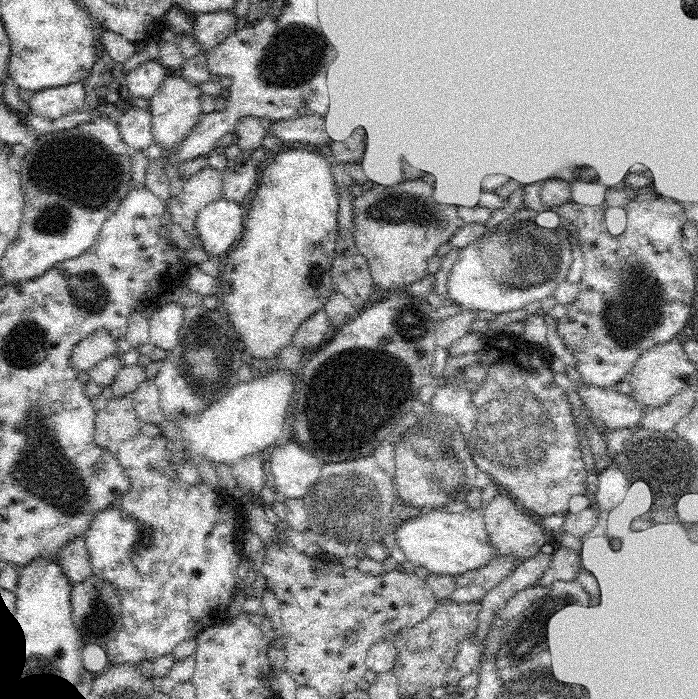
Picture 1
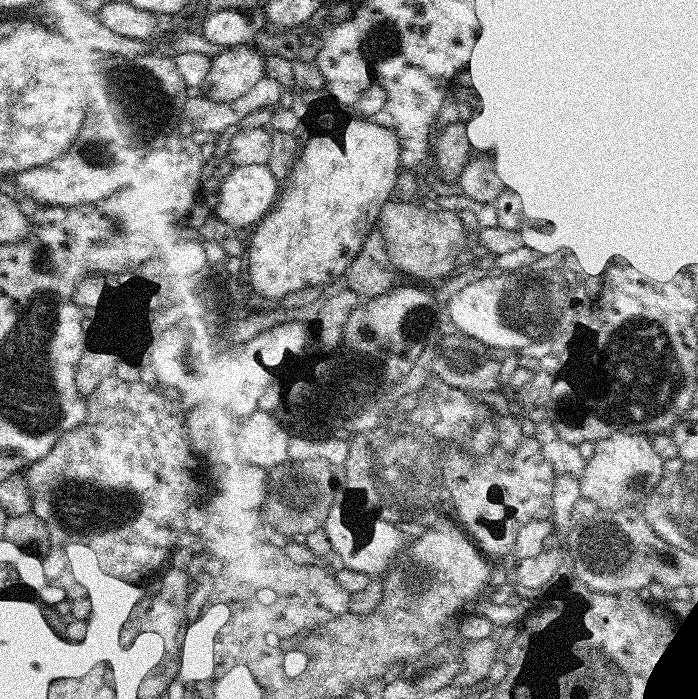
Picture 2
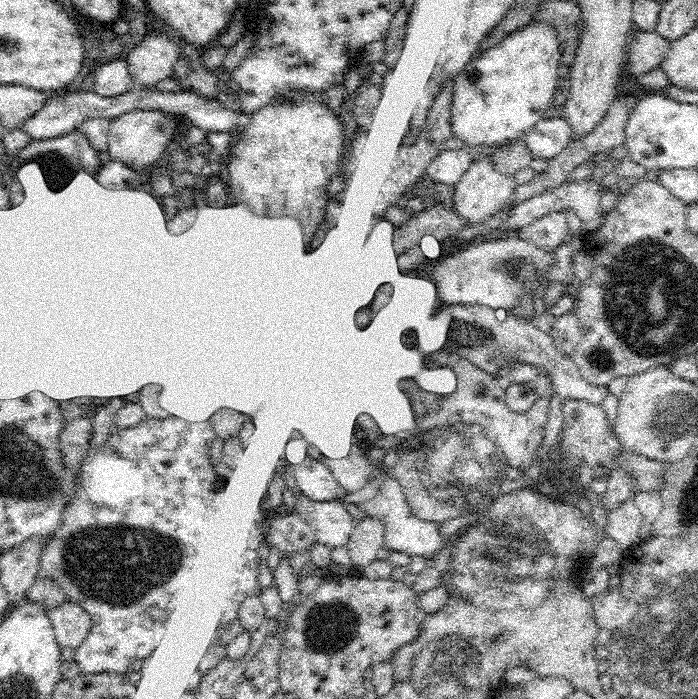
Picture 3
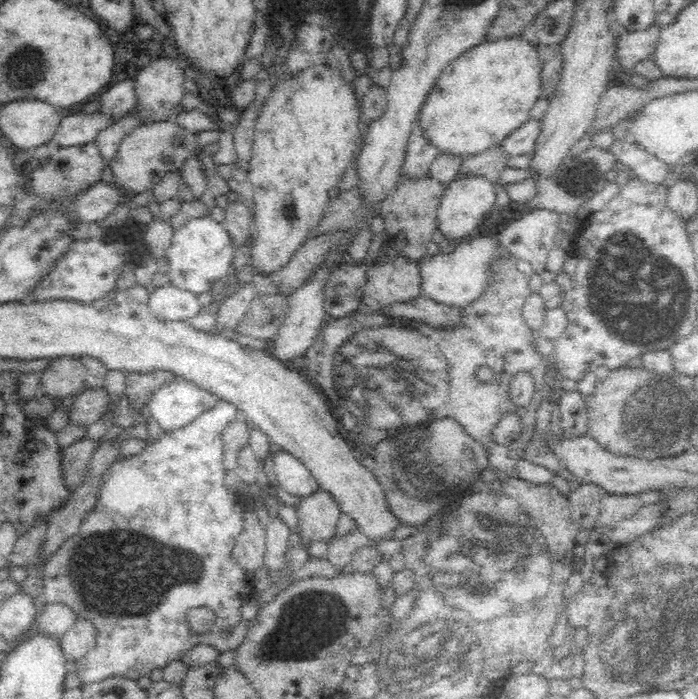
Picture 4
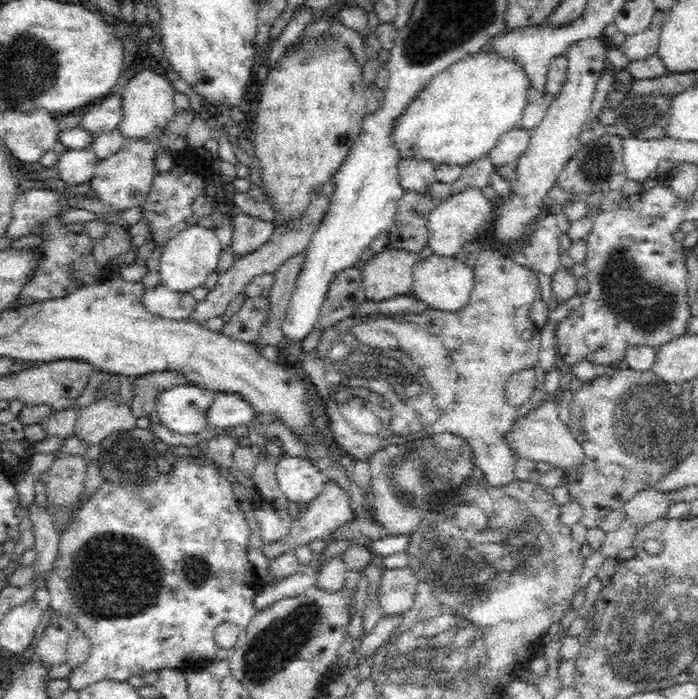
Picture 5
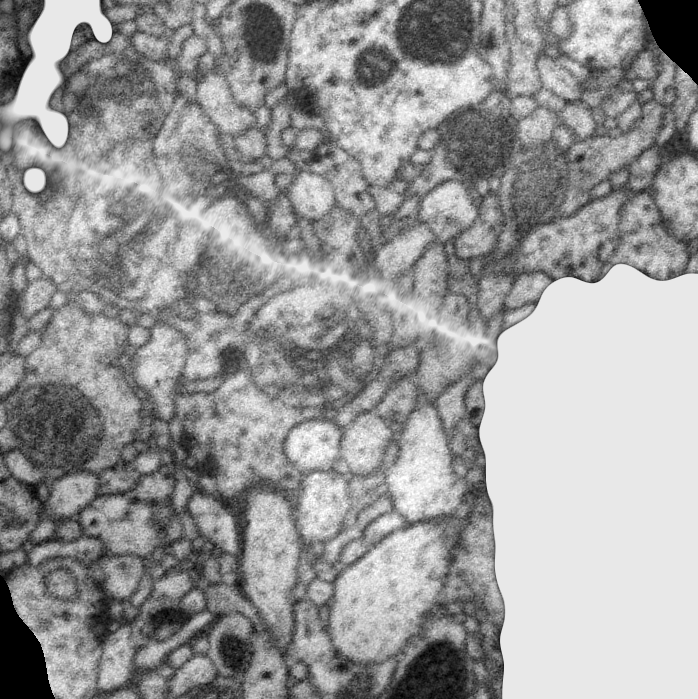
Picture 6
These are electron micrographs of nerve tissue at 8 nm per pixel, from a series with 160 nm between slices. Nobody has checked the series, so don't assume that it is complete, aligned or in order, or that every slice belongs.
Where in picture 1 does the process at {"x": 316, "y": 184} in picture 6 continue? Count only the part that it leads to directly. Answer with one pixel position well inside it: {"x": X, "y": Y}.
{"x": 295, "y": 471}

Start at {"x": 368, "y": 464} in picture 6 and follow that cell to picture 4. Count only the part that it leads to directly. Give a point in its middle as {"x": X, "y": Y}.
{"x": 398, "y": 281}

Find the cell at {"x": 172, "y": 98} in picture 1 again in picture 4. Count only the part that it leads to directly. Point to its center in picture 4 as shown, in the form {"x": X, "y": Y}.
{"x": 152, "y": 150}

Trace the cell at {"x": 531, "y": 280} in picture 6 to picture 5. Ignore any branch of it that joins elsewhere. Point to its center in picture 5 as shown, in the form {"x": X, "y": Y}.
{"x": 161, "y": 301}

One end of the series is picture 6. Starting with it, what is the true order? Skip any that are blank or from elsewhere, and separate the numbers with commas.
6, 5, 4, 3, 2, 1

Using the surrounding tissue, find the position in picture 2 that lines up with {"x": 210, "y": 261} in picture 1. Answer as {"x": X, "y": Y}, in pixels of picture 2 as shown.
{"x": 239, "y": 216}

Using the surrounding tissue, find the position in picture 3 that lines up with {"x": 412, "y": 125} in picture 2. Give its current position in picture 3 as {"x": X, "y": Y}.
{"x": 333, "y": 118}

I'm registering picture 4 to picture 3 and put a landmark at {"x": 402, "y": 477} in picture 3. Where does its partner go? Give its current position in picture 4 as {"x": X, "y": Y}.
{"x": 383, "y": 469}

